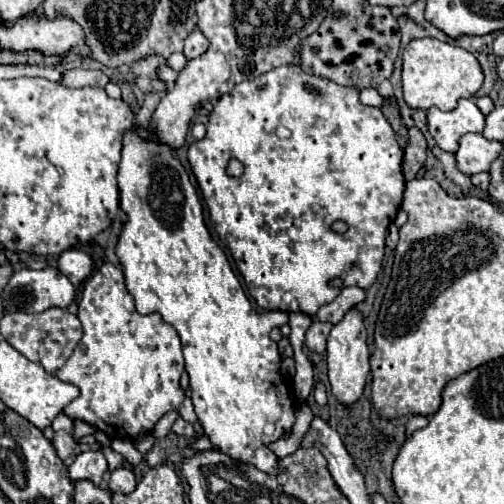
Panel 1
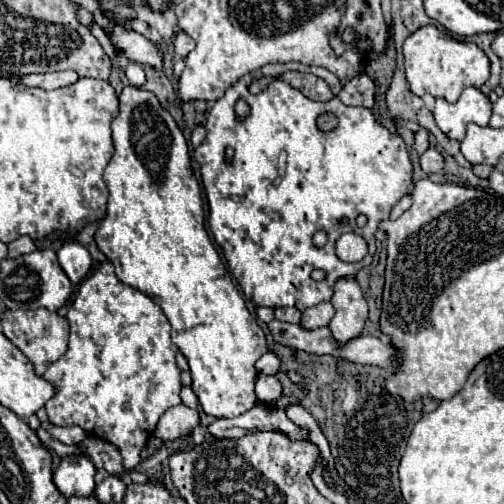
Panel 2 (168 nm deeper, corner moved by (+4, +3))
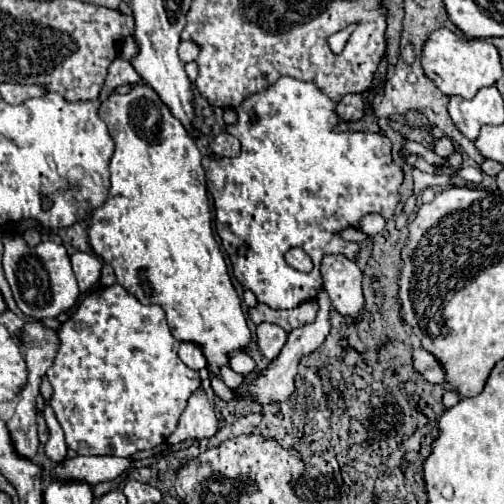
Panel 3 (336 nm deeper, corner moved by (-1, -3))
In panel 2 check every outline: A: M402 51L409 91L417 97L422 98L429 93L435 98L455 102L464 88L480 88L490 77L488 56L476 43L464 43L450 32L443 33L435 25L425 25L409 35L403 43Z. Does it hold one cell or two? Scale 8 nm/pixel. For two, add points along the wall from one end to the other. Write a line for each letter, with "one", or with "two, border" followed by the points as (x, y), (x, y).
A: one

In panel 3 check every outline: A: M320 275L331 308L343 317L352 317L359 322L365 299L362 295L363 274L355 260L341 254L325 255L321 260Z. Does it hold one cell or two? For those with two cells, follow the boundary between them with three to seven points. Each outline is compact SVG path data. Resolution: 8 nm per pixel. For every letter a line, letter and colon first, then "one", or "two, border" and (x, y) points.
A: one

